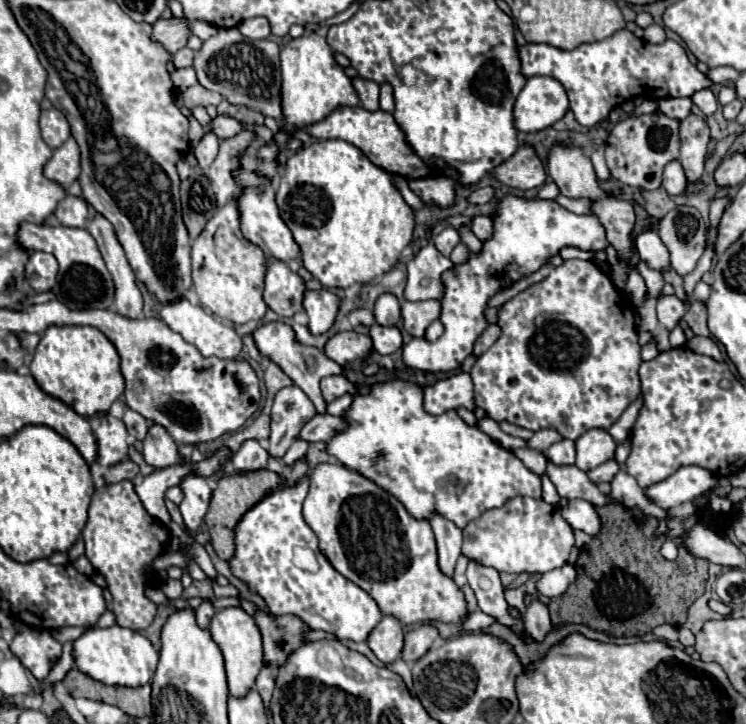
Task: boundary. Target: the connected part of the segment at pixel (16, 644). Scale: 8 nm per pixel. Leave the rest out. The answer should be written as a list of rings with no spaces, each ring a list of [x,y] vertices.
[[[24,623],[22,631],[16,633],[10,649],[38,681],[46,679],[48,671],[62,655],[62,645],[48,631],[32,629]]]

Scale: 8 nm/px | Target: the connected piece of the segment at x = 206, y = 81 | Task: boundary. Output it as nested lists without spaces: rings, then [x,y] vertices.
[[[236,27],[218,29],[216,35],[206,39],[202,47],[194,53],[194,71],[198,83],[210,91],[216,91],[230,105],[242,105],[248,109],[260,111],[264,117],[272,117],[284,123],[282,113],[282,75],[278,45],[270,39],[250,41]]]

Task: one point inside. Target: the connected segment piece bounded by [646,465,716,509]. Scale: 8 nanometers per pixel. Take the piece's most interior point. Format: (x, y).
(688, 482)

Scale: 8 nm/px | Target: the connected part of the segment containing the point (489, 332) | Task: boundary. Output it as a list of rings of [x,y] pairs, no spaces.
[[[488,325],[488,327],[484,329],[484,333],[478,337],[478,343],[474,343],[472,355],[474,355],[474,357],[480,357],[480,355],[496,341],[498,335],[500,335],[500,329],[496,329],[496,325]]]

